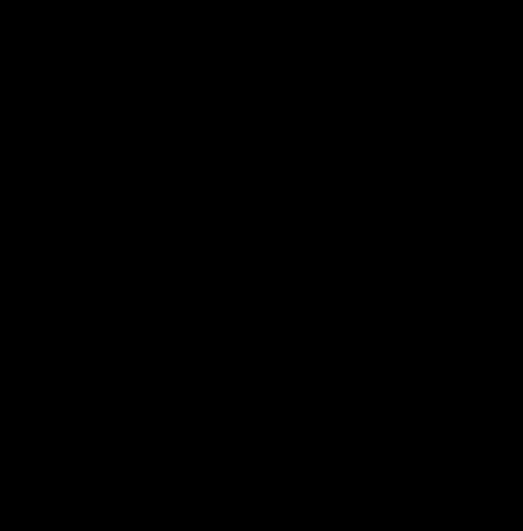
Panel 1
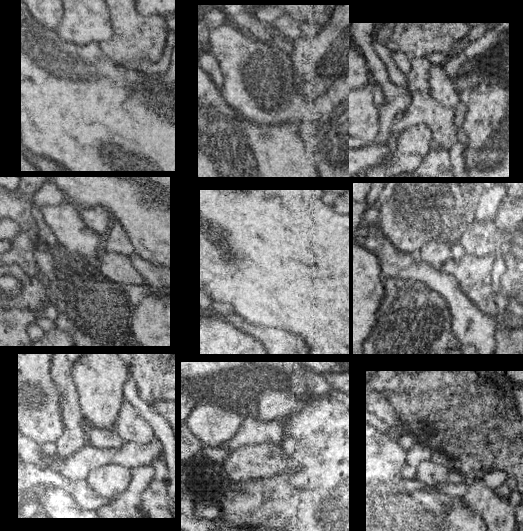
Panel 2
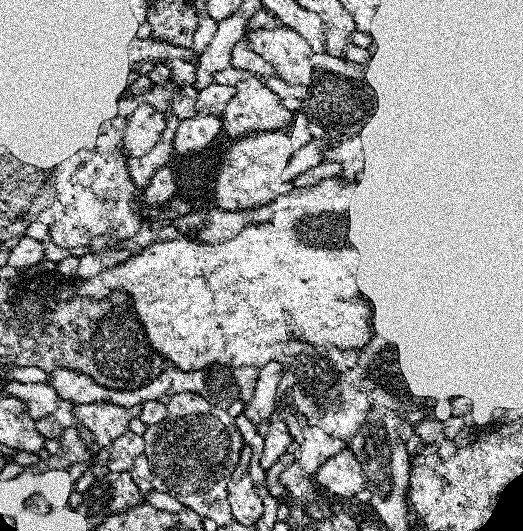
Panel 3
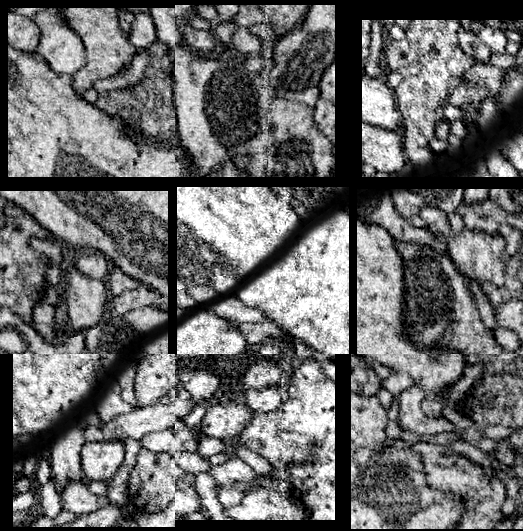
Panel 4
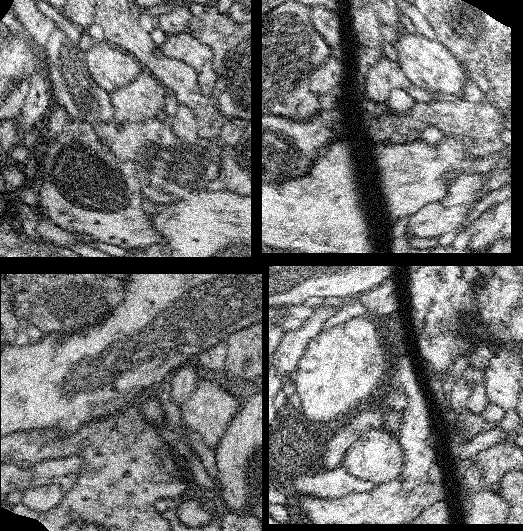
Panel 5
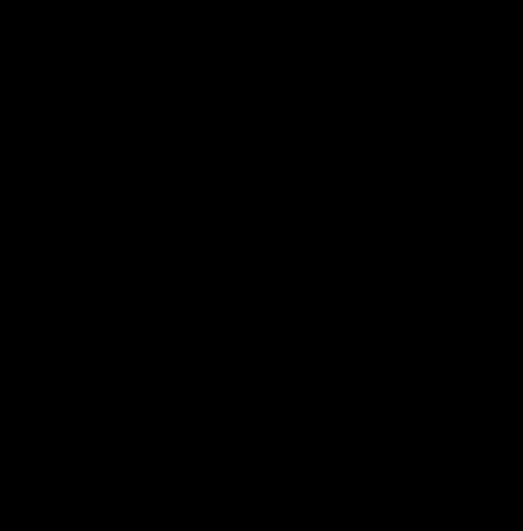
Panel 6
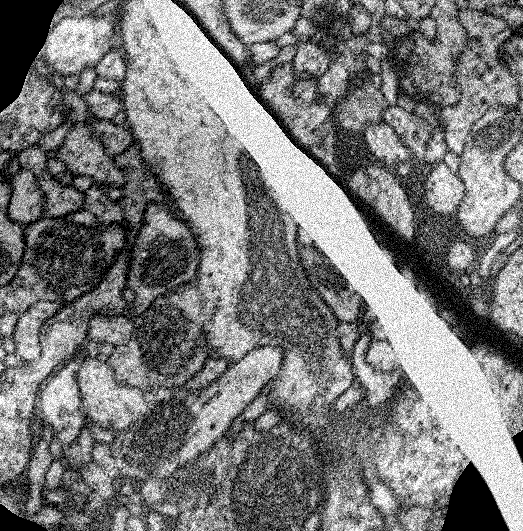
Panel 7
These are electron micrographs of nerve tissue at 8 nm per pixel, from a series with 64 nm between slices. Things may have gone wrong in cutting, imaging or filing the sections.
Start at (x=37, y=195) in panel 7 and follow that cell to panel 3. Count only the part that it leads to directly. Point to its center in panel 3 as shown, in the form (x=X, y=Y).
(x=112, y=492)

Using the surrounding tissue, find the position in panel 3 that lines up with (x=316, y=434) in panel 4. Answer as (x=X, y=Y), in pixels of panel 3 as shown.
(x=78, y=179)

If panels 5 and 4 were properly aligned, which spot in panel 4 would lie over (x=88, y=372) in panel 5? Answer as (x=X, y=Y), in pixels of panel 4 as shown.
(x=78, y=168)

